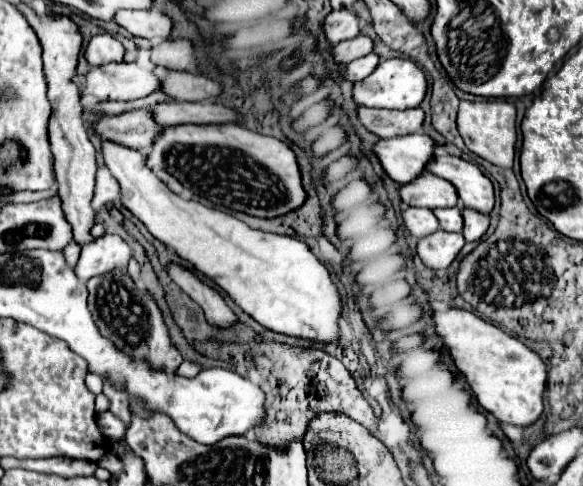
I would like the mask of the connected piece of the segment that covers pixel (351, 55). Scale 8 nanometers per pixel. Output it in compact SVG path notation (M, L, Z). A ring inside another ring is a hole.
M359 34L351 40L345 40L341 44L335 44L331 46L331 56L337 64L349 64L353 62L355 58L361 58L361 56L367 56L369 52L373 50L373 40Z

